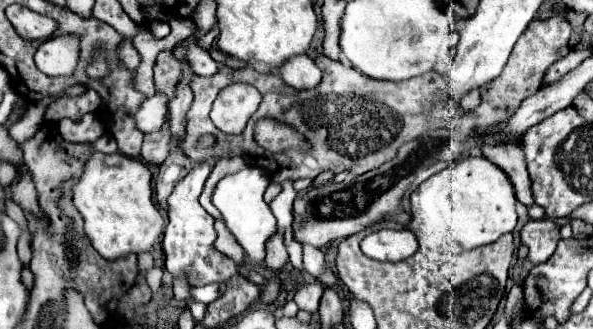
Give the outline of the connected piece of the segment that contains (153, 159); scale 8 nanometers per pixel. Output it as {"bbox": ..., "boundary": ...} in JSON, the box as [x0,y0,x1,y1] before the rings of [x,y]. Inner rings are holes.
{"bbox":[141,111,169,164],"boundary":[[[169,111],[166,114],[166,120],[163,128],[159,132],[153,134],[145,134],[143,140],[143,148],[141,148],[141,156],[149,162],[149,164],[161,164],[167,154],[169,154]]]}

